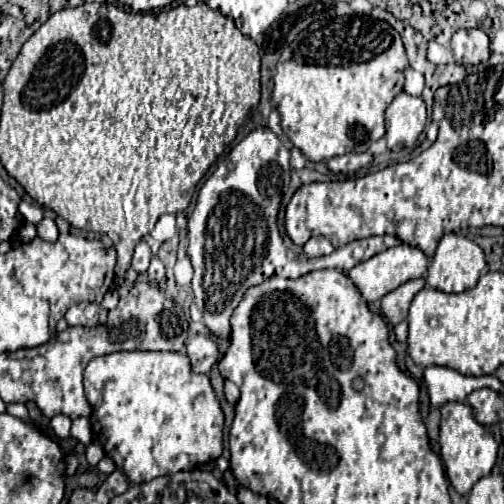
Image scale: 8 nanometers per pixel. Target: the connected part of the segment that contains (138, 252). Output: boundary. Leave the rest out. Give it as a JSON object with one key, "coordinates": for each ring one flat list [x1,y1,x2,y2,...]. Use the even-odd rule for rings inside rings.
{"coordinates":[[140,240,136,244,136,250,134,250,134,258,132,258,132,268,142,274,148,270,148,264,150,264,150,258,152,258,152,252,150,252,150,246,146,244,146,240]]}

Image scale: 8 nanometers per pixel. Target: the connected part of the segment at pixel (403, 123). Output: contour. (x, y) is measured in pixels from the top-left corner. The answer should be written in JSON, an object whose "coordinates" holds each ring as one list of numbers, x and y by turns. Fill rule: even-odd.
{"coordinates":[[400,92,386,110,386,140,390,150,412,146,426,126,426,104,422,98]]}

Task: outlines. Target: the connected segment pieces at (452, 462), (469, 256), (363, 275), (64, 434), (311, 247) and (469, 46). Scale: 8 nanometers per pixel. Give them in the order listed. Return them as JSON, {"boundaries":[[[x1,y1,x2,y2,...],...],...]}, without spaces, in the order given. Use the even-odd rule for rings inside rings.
{"boundaries":[[[448,402,440,408,439,444,442,446,442,460,446,476,458,494,468,494,472,486,486,474,490,474,498,444,488,426,478,424,472,412,472,406,466,402]],[[446,234,432,256,426,284,440,292,464,292,476,286,484,270,486,260,478,244,466,236]],[[398,244,396,248,388,248,376,256,372,256,366,262,360,262,358,266,354,266,348,272,348,276,356,284,356,288,360,290,360,294,364,296,366,302,376,302,382,296,386,296,388,292,396,290,400,284,422,278,426,274,426,268,428,268,428,256,424,256,424,252,420,252,420,248,414,248,410,244]],[[56,414,56,416,50,420,50,426,52,426,52,430,56,432,58,438,68,438,68,436,70,436,70,418,68,418,68,416]],[[312,236,312,238,304,244,302,252,304,252,306,258,318,258,318,256,332,254,332,252,334,252,334,246,332,246,330,240,324,238,324,236]],[[478,28,458,30,452,36,452,52,462,66,486,62,490,58,490,38]]]}

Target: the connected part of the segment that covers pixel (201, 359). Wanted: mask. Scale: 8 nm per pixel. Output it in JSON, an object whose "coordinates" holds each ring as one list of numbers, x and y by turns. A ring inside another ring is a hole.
{"coordinates":[[198,334,188,344,188,356,192,362,192,370,198,374,208,374,210,368,218,360,218,348,216,342,204,334]]}

